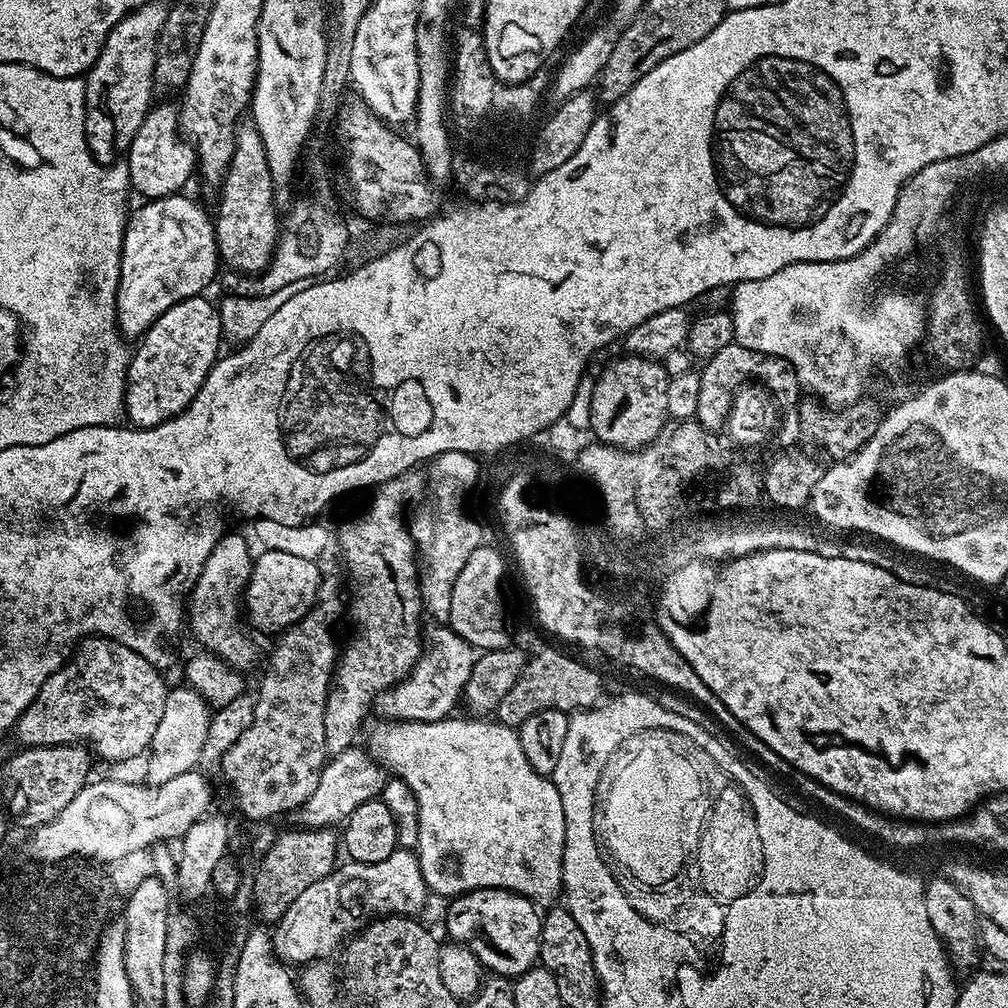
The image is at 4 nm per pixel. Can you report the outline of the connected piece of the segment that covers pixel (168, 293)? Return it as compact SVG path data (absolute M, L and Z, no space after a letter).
M177 194L174 196L163 196L160 200L149 200L141 203L141 208L131 213L128 217L128 225L124 227L124 241L122 242L122 262L120 263L120 285L118 286L118 294L116 295L116 324L120 327L120 335L125 338L139 338L147 332L148 328L158 318L162 318L162 314L166 314L166 310L170 310L170 306L174 306L183 300L189 300L192 296L201 295L205 290L204 287L208 283L215 281L218 276L218 253L216 250L216 226L213 217L199 204L196 200L184 196L188 194Z

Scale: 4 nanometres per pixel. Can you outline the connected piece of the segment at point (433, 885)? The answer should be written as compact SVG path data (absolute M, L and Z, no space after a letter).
M445 718L434 722L406 722L404 720L377 719L376 725L368 732L366 748L379 767L394 770L394 776L404 780L406 786L413 791L417 799L418 812L418 840L415 851L420 857L422 876L430 890L447 898L460 896L464 892L473 892L479 888L506 888L509 892L517 892L520 896L527 896L529 900L539 901L540 880L548 884L551 880L559 881L564 866L564 835L566 822L562 814L562 798L558 794L556 785L551 779L534 770L530 762L526 762L526 754L522 754L522 742L517 729L500 723L495 718Z

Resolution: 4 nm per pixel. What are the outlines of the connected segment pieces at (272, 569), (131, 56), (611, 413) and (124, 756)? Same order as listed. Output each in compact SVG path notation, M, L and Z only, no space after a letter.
M261 551L252 561L252 576L242 597L247 623L260 632L271 634L279 634L296 625L317 602L322 587L320 566L315 560L298 558L294 554Z
M146 2L141 8L135 8L127 16L122 17L110 30L100 56L83 77L86 146L99 164L117 163L127 153L130 142L134 142L134 134L138 134L138 126L142 126L148 109L153 107L152 83L156 69L156 43L166 17L168 17L168 8L152 2Z
M631 354L621 357L621 360L606 365L600 377L595 377L588 427L601 444L642 449L658 438L670 420L667 410L670 377L659 359Z
M99 634L91 638L85 638L81 640L79 644L75 645L74 655L71 659L64 663L57 672L50 674L50 678L46 678L42 690L38 690L38 698L34 698L34 702L30 702L30 706L26 706L26 710L18 718L14 729L14 737L16 736L18 742L17 745L30 748L54 746L55 744L81 744L89 746L91 751L95 753L99 759L100 756L104 760L132 760L135 756L140 755L143 757L145 753L149 751L151 740L154 738L154 732L158 728L158 724L162 721L162 714L166 707L170 684L164 681L164 676L165 673L161 671L161 669L155 668L146 658L142 658L142 654L138 654L132 650L130 646L124 646L117 640Z

